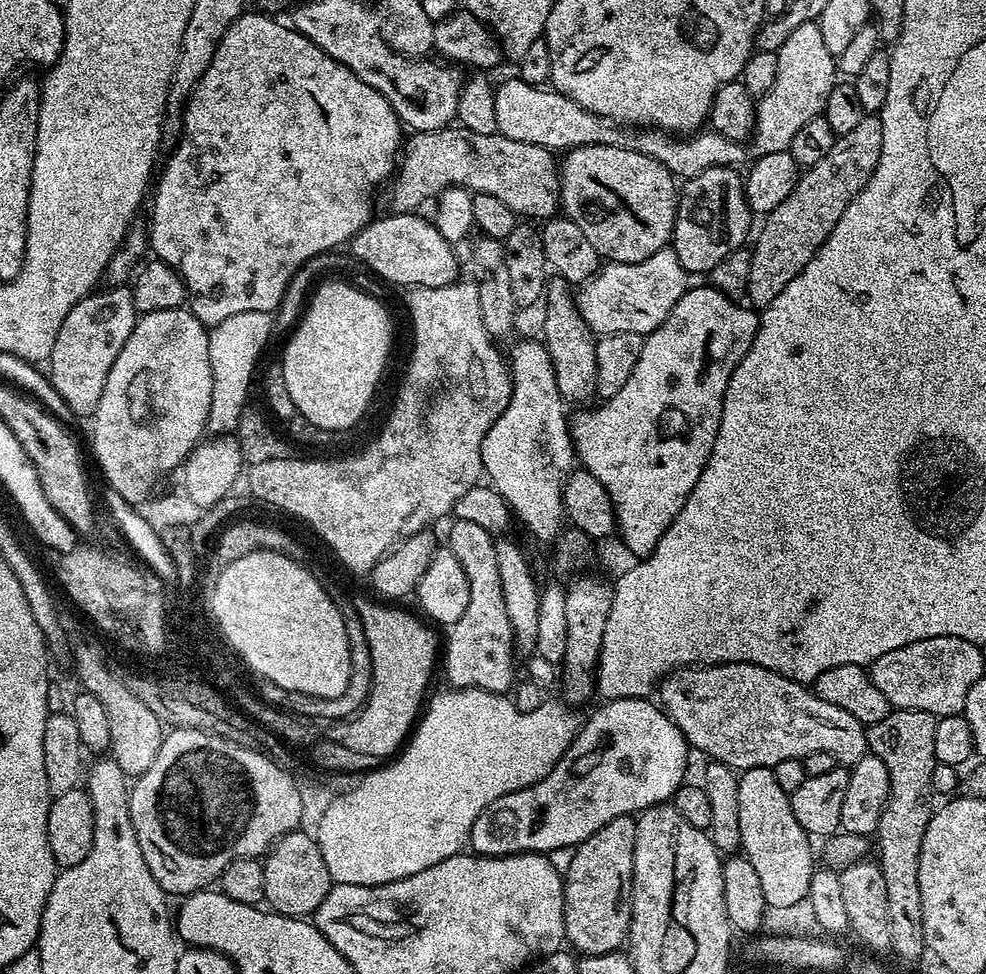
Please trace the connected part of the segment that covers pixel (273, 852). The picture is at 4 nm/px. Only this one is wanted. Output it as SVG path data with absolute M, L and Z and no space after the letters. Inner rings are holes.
M304 830L286 833L268 849L262 863L266 874L264 904L283 916L311 917L318 906L322 906L322 900L334 883L330 870L326 870L326 858L322 858L322 850L315 835L308 833L307 836Z

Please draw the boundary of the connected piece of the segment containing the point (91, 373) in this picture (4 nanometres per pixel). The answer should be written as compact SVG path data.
M108 286L105 289L105 292L82 297L70 314L66 314L62 330L58 330L58 338L54 338L54 350L46 361L46 375L54 390L62 394L66 406L70 406L77 417L88 418L95 413L106 386L106 374L110 374L114 358L122 354L122 346L126 346L126 338L130 338L138 319L131 287Z

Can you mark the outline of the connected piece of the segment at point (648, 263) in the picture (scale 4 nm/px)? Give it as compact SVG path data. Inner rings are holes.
M669 246L633 264L605 263L600 271L586 281L576 296L576 309L591 326L593 333L613 336L615 332L633 332L644 336L668 317L670 310L690 287L690 274Z

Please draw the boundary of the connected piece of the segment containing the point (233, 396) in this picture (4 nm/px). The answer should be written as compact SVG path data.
M246 310L246 314L233 314L226 322L216 324L208 333L210 346L210 370L214 378L207 431L213 437L235 433L239 419L249 403L248 391L252 388L252 375L256 363L272 336L273 313L262 310Z

